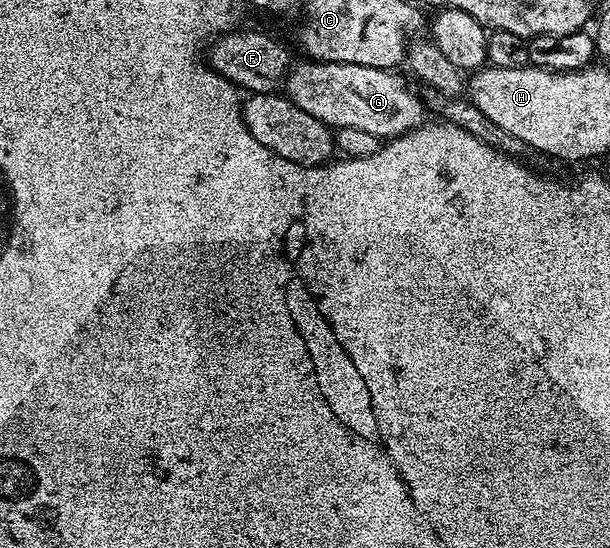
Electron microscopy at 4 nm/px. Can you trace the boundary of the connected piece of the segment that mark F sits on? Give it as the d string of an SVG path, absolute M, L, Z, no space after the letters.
M234 28L229 33L212 39L207 50L209 69L249 94L272 94L280 91L285 75L291 69L288 48L279 39L272 38L261 30L241 29Z

